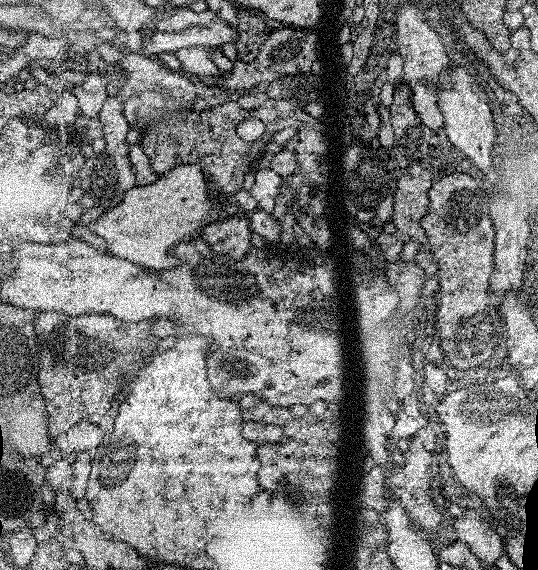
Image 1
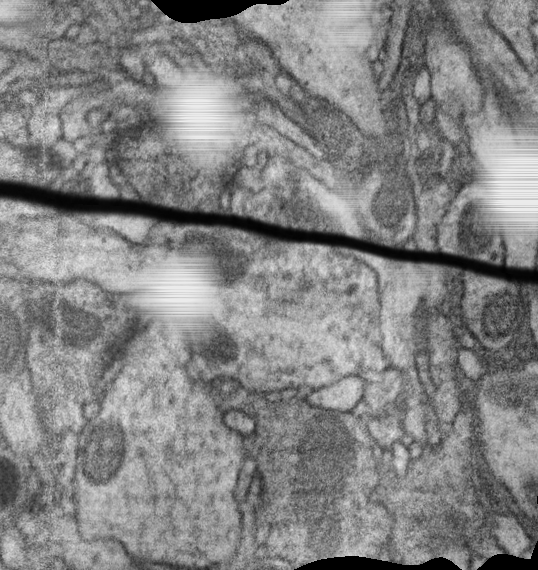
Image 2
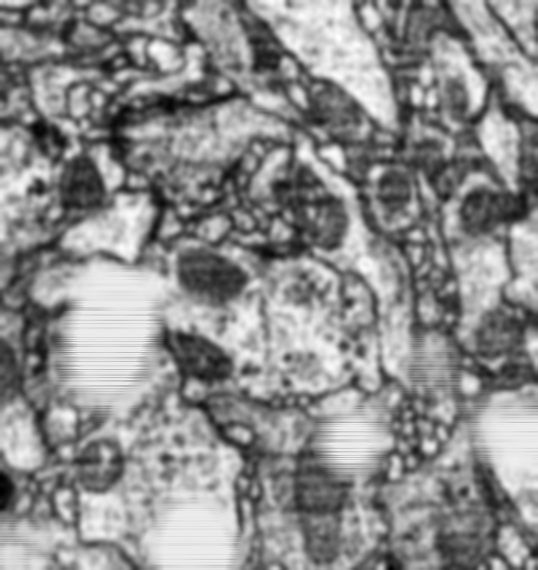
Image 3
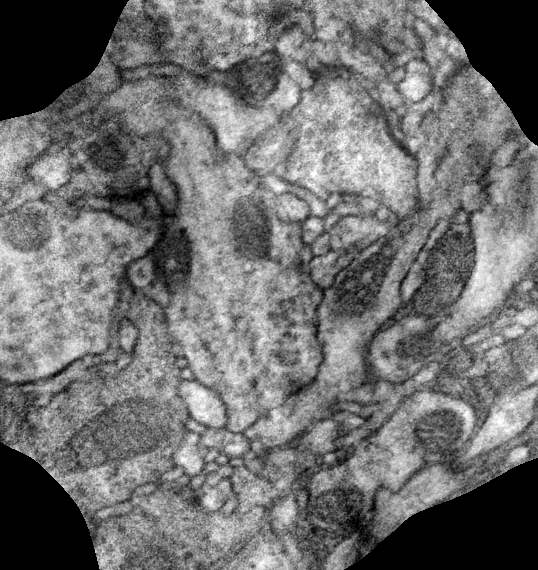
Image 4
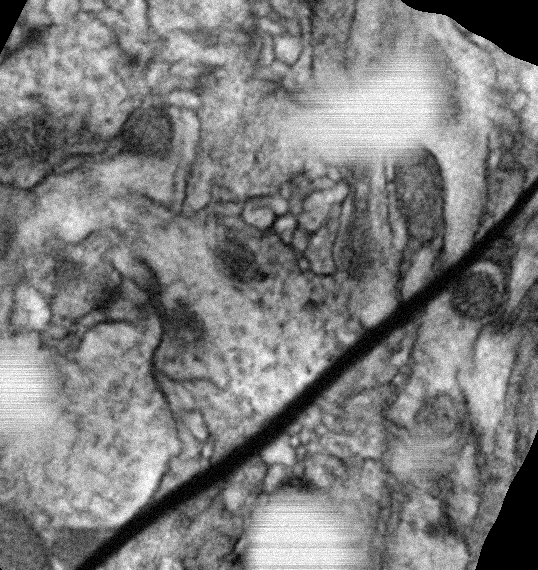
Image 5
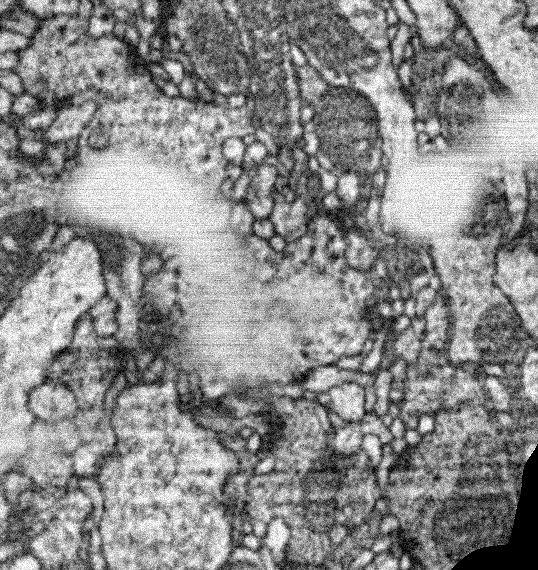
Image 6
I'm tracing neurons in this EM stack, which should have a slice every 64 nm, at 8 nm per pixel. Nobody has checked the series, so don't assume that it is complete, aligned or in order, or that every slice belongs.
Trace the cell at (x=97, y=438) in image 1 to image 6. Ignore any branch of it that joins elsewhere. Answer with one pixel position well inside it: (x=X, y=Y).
(x=51, y=402)

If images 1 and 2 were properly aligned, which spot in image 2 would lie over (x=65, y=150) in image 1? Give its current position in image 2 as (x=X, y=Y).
(x=45, y=174)

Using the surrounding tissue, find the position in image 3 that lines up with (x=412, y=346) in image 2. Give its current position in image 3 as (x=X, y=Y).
(x=409, y=360)

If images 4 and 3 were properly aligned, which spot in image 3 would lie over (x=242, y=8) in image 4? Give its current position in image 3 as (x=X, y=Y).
(x=16, y=170)

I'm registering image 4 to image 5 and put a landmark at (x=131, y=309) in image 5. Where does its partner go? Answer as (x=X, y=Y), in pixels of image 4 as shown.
(x=138, y=215)

